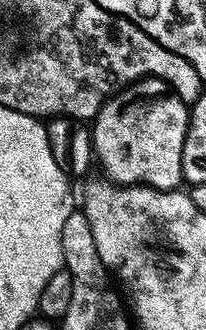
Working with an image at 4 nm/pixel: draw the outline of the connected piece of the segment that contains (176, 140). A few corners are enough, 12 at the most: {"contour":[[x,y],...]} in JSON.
{"contour":[[173,95],[92,121],[97,164],[116,186],[183,184],[190,109]]}

